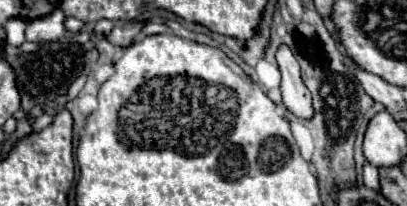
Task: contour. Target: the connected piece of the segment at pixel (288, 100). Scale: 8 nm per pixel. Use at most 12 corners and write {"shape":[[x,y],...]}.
{"shape":[[286,45],[278,49],[282,99],[300,119],[314,117],[300,65]]}

